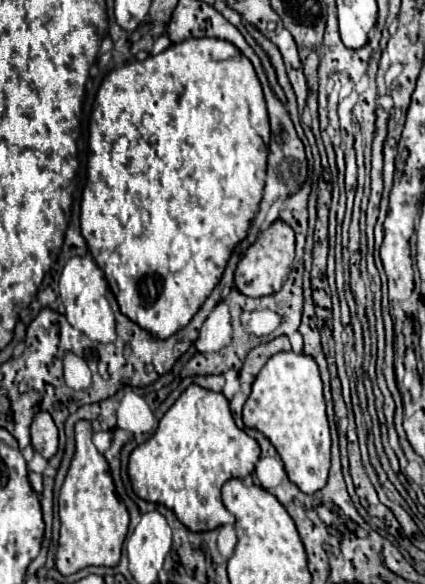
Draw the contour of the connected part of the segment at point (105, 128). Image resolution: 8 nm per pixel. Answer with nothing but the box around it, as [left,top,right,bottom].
[75,39,269,339]

